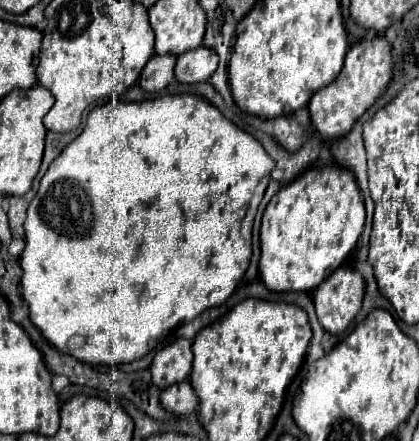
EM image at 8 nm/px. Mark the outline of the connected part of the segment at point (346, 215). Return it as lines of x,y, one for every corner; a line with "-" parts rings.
312,168
268,202
260,230
260,278
274,292
310,292
318,288
352,252
366,222
360,188
350,170

